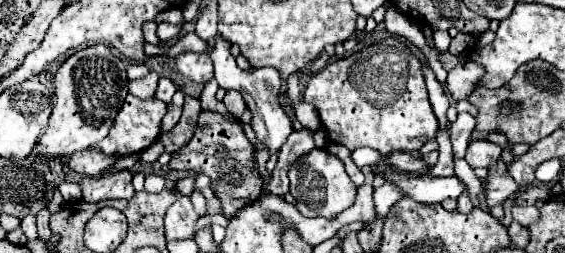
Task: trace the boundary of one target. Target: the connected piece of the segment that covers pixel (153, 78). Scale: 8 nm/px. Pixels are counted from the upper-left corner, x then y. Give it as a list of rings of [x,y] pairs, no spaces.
[[[151,71],[143,79],[131,81],[129,83],[129,93],[135,95],[135,97],[139,97],[139,99],[153,99],[155,89],[157,89],[157,81],[159,81],[159,75],[155,71]]]

